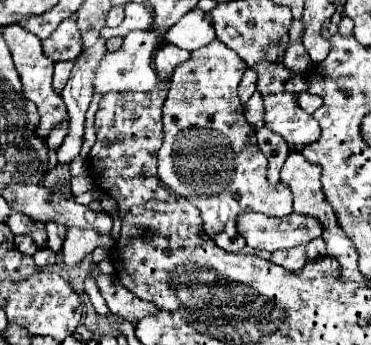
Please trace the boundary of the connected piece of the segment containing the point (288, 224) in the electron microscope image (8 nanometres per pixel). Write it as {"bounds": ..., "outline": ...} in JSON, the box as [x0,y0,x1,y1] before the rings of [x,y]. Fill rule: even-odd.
{"bounds":[238,213,322,251],"outline":[[[244,213],[238,219],[238,231],[248,247],[278,251],[308,245],[322,235],[322,225],[316,217],[290,213],[286,217],[266,217],[262,213]]]}

